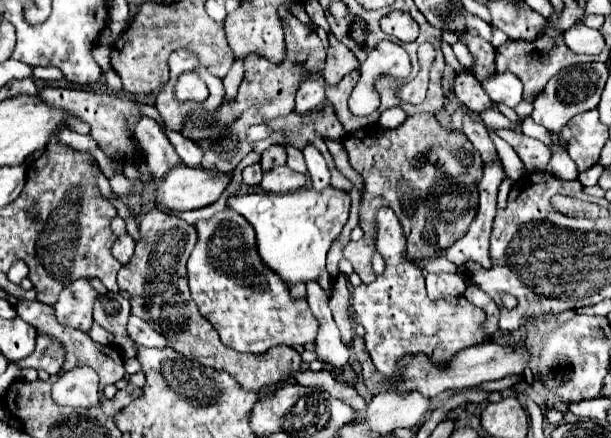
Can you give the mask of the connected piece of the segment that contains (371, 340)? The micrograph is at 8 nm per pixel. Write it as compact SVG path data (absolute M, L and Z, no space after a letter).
M384 206L376 216L376 250L386 260L386 268L372 284L360 284L352 290L352 318L366 330L366 346L374 366L392 378L398 372L398 360L404 354L428 354L434 362L444 364L456 352L476 342L490 340L482 332L486 314L482 308L470 304L464 296L448 296L442 300L430 300L420 266L406 256L404 228L392 208Z

